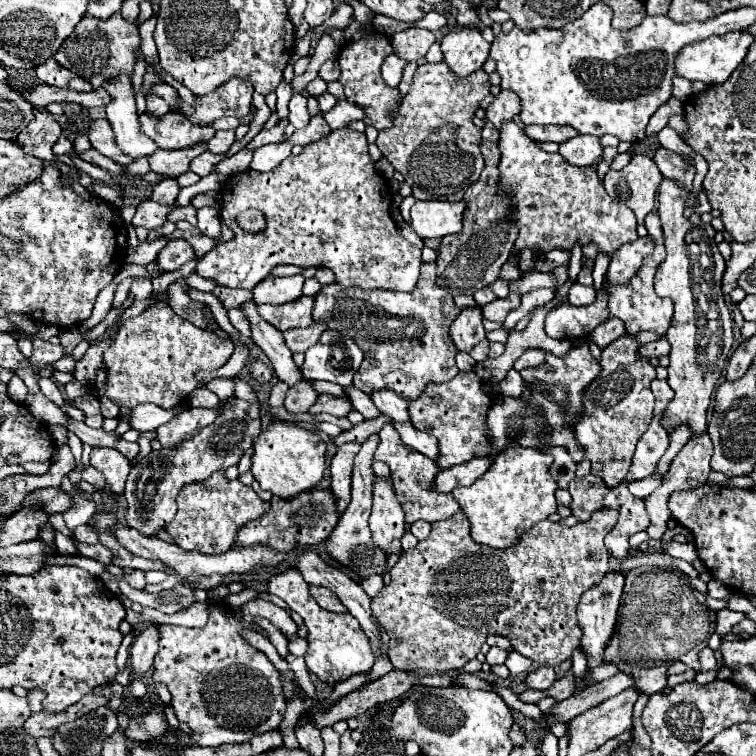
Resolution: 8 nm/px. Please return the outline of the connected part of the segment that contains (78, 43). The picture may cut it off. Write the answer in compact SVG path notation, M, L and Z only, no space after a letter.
M116 12L116 16L110 16L108 20L96 20L84 14L82 22L74 28L72 36L68 36L68 40L62 44L62 48L56 52L54 58L70 72L88 80L94 90L98 90L106 82L116 80L120 74L132 78L134 66L138 62L136 50L140 48L140 44L142 40L138 34L138 26L126 22L120 12Z

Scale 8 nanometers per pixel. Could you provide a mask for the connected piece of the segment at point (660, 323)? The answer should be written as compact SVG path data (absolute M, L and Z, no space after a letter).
M650 212L648 214L648 234L656 240L656 250L652 252L652 256L648 260L644 260L644 268L640 268L638 276L634 276L630 280L628 286L610 286L608 292L610 292L610 298L608 298L608 308L610 308L610 314L620 318L624 324L626 324L626 332L628 334L636 334L640 330L648 330L648 332L656 332L658 336L664 336L664 332L668 330L670 322L672 322L672 314L674 314L674 308L672 308L672 300L668 298L660 298L656 296L654 292L654 274L656 274L656 268L660 264L660 260L664 260L664 246L662 246L662 228L660 228L660 218L656 212Z

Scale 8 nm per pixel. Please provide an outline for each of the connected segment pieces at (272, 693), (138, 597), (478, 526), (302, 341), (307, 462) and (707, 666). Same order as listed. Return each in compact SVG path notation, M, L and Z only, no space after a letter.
M266 600L246 602L238 610L210 602L208 624L204 628L156 624L158 654L154 658L152 680L170 690L174 714L190 726L192 740L198 746L240 744L256 734L278 728L284 718L286 700L278 670L264 652L250 646L240 634L256 626L256 616L268 618L284 636L296 636L298 624L290 614Z
M118 580L118 586L120 586L122 594L126 594L132 602L140 602L142 606L150 606L150 608L156 608L156 610L166 612L166 614L174 614L174 612L194 604L194 594L192 594L192 588L188 584L174 586L170 592L164 590L160 594L156 594L156 596L148 594L144 590L134 590L122 580Z
M522 446L508 448L496 454L488 472L472 486L454 488L452 496L470 520L472 540L504 550L518 544L536 522L554 514L558 508L554 498L558 484L548 476L548 464L552 464L552 456L544 456L540 450Z
M310 324L308 328L296 328L296 330L288 330L284 332L286 338L286 346L290 348L292 354L298 352L306 352L310 346L314 346L320 338L320 334L324 332L324 324Z
M276 422L264 428L256 438L252 456L252 474L262 490L270 492L272 496L288 500L306 490L318 488L318 482L322 480L326 468L324 454L326 454L326 442L320 438L320 434L300 426L288 426Z
M710 646L700 650L698 664L700 664L700 672L710 672L710 670L714 670L718 666L718 658L714 656L714 650Z

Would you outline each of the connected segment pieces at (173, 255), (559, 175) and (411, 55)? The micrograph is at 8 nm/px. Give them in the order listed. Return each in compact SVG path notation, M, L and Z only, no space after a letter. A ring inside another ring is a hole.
M170 240L160 252L158 252L158 266L164 270L170 268L180 268L184 264L188 264L190 260L194 260L194 252L192 246L186 240Z
M514 122L504 124L500 130L498 148L502 152L498 186L512 206L510 210L518 228L514 252L536 250L546 254L550 250L572 250L574 244L584 246L594 242L600 254L612 258L624 242L638 240L634 212L604 192L594 166L576 168L560 154L540 150Z
M410 28L404 32L398 32L392 36L392 46L394 52L406 60L406 62L416 62L418 58L426 56L428 48L434 44L434 34L430 30L422 30L422 28Z

